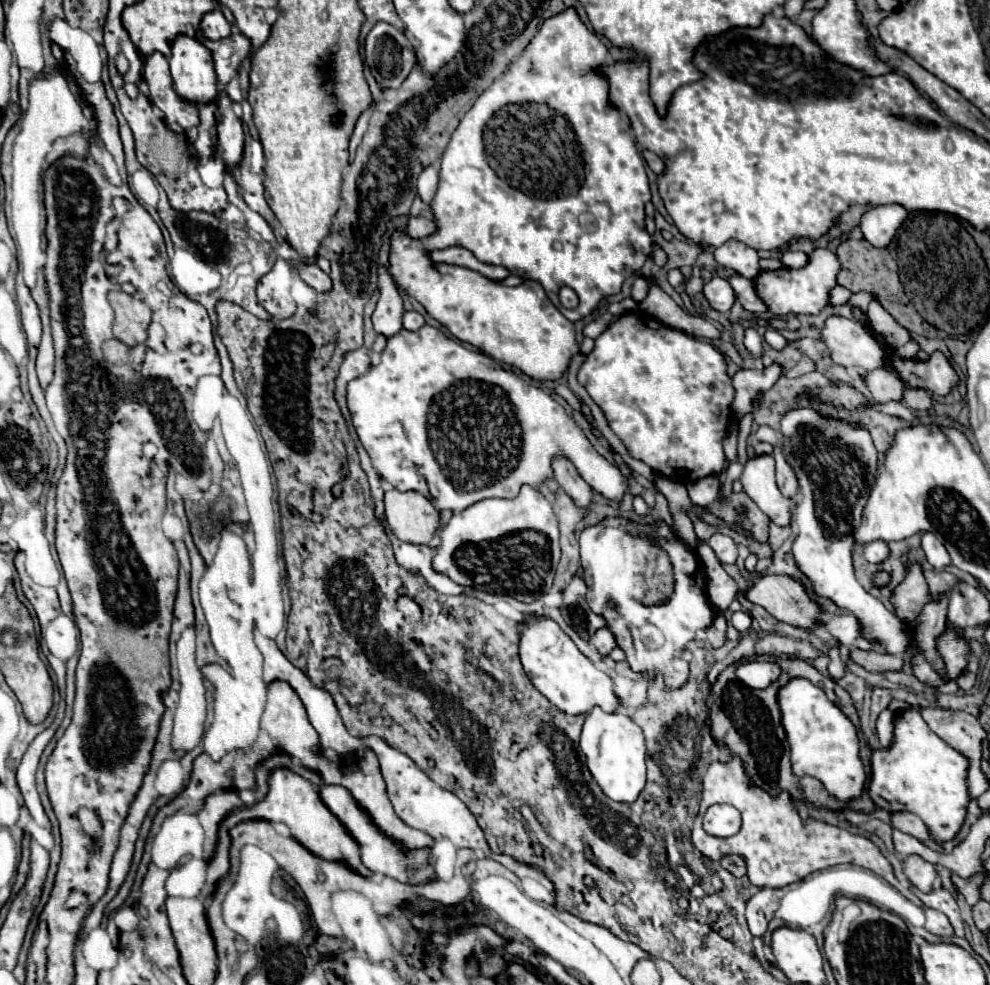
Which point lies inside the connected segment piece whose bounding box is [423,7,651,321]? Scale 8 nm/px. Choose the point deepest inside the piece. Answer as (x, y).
(561, 202)

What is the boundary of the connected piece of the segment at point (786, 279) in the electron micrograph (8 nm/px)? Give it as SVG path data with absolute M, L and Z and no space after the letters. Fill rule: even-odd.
M815 249L809 255L809 263L801 269L777 269L777 271L761 271L755 279L757 295L773 313L793 313L793 315L819 315L823 307L829 305L829 293L837 285L835 275L839 271L837 257L827 249Z

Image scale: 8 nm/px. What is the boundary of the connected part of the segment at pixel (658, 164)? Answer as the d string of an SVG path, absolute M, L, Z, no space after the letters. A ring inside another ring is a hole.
M643 151L643 159L647 161L647 165L651 167L651 171L655 173L655 175L659 175L659 173L663 173L663 169L665 169L665 165L663 165L663 161L653 153L653 151Z

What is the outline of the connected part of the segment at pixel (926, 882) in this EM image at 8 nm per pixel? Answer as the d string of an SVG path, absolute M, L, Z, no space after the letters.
M909 855L905 861L903 861L903 871L905 875L909 877L909 881L921 889L923 893L931 891L933 889L933 883L935 883L935 865L927 863L923 857L919 855Z

